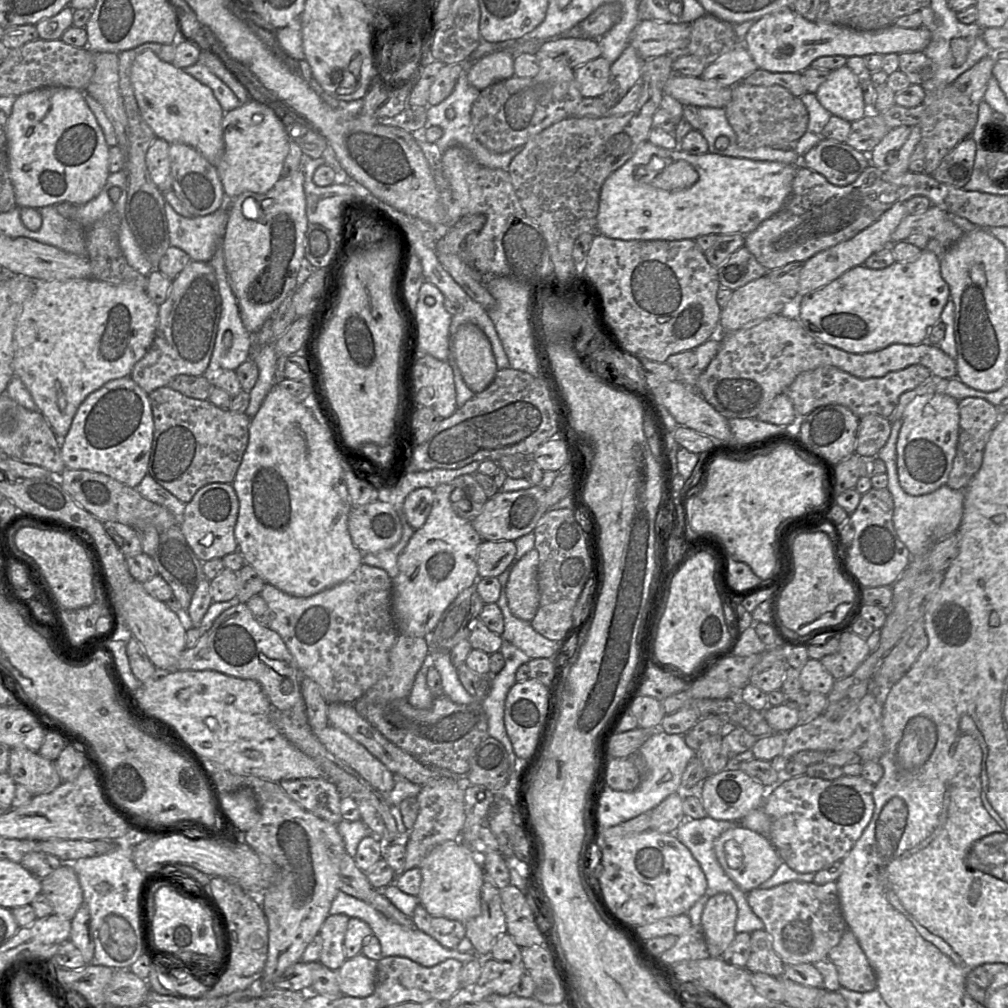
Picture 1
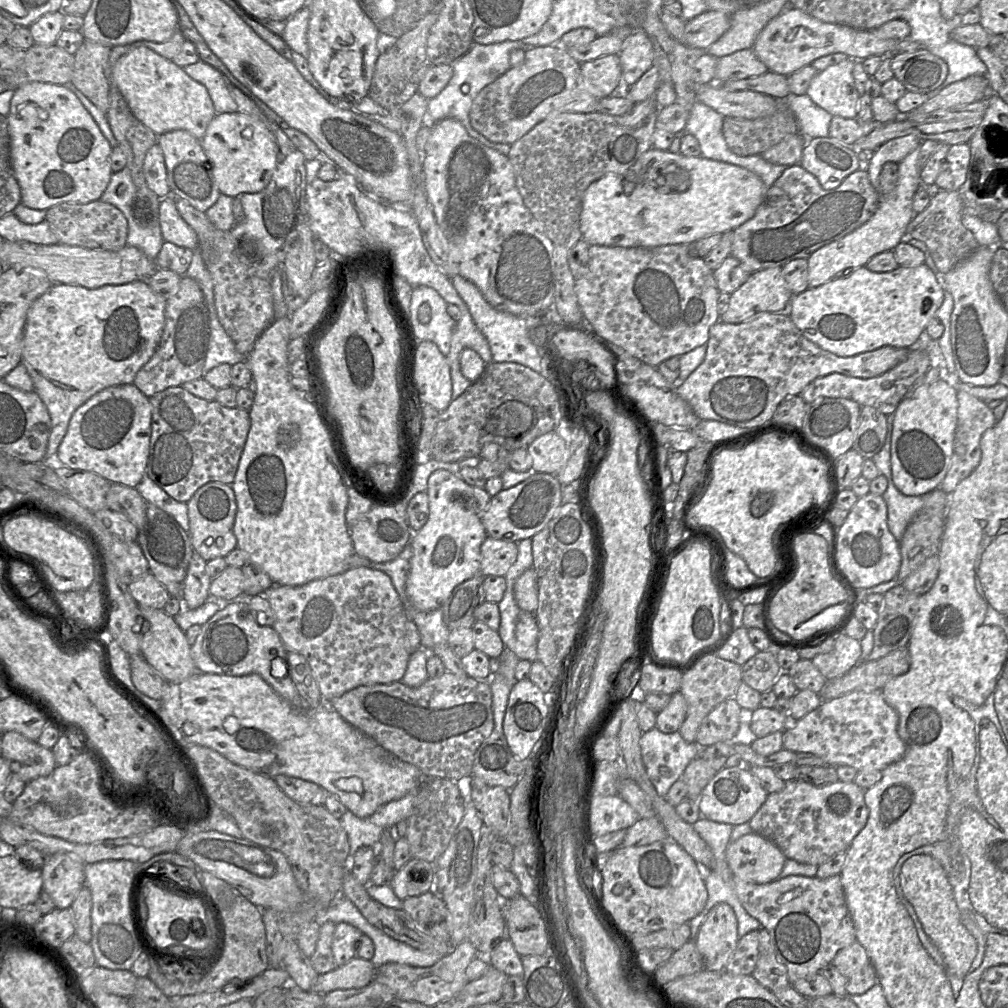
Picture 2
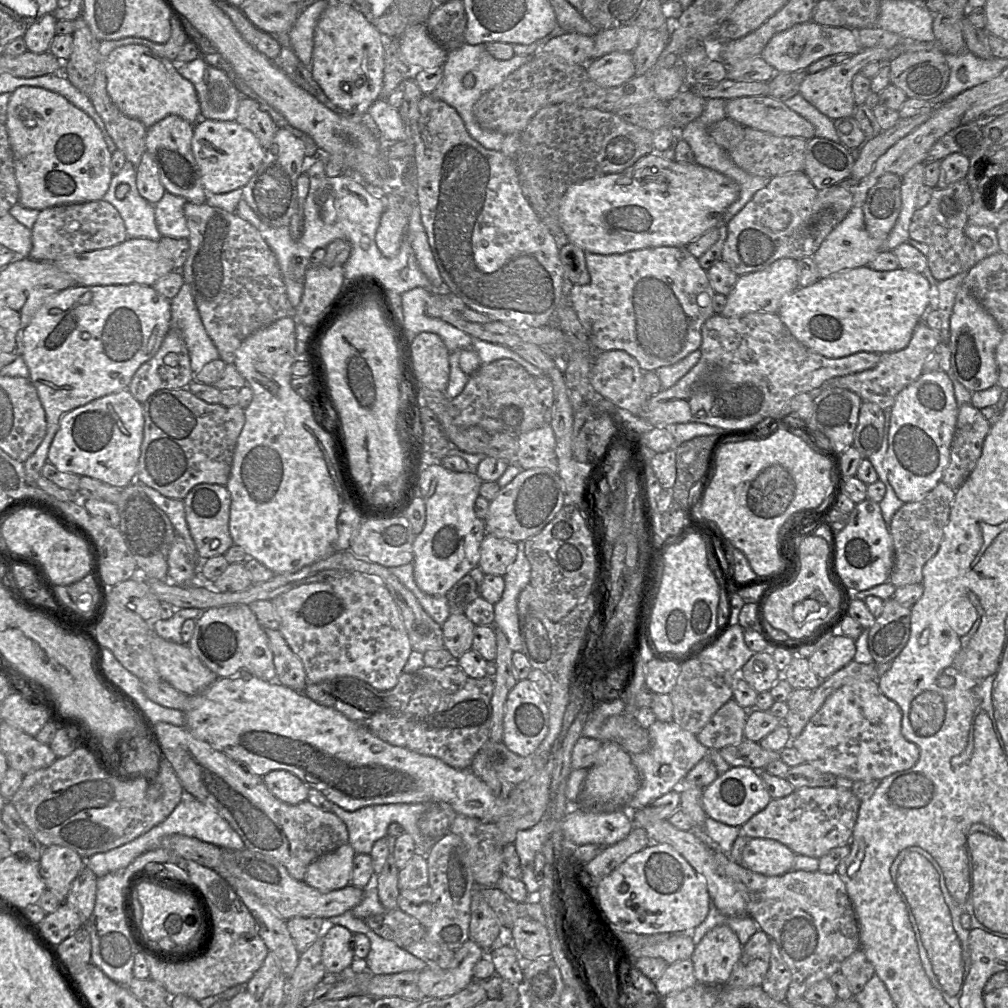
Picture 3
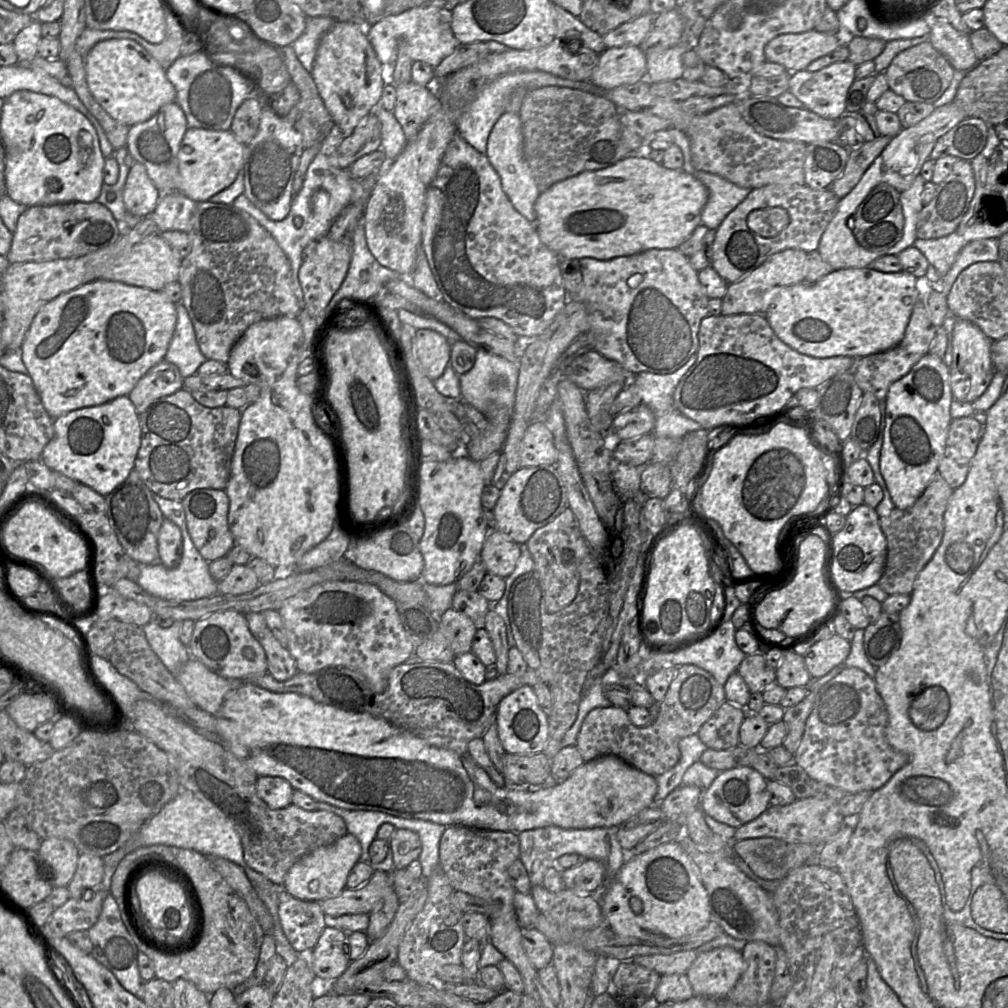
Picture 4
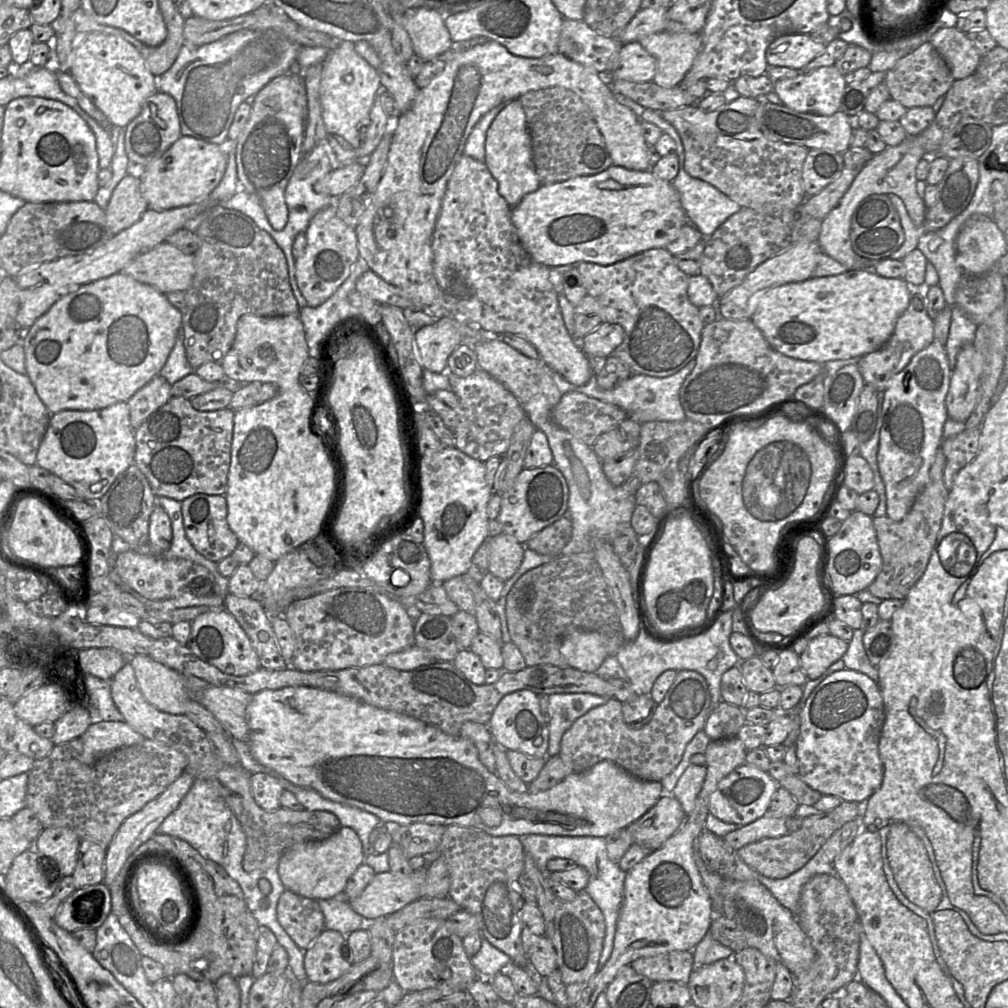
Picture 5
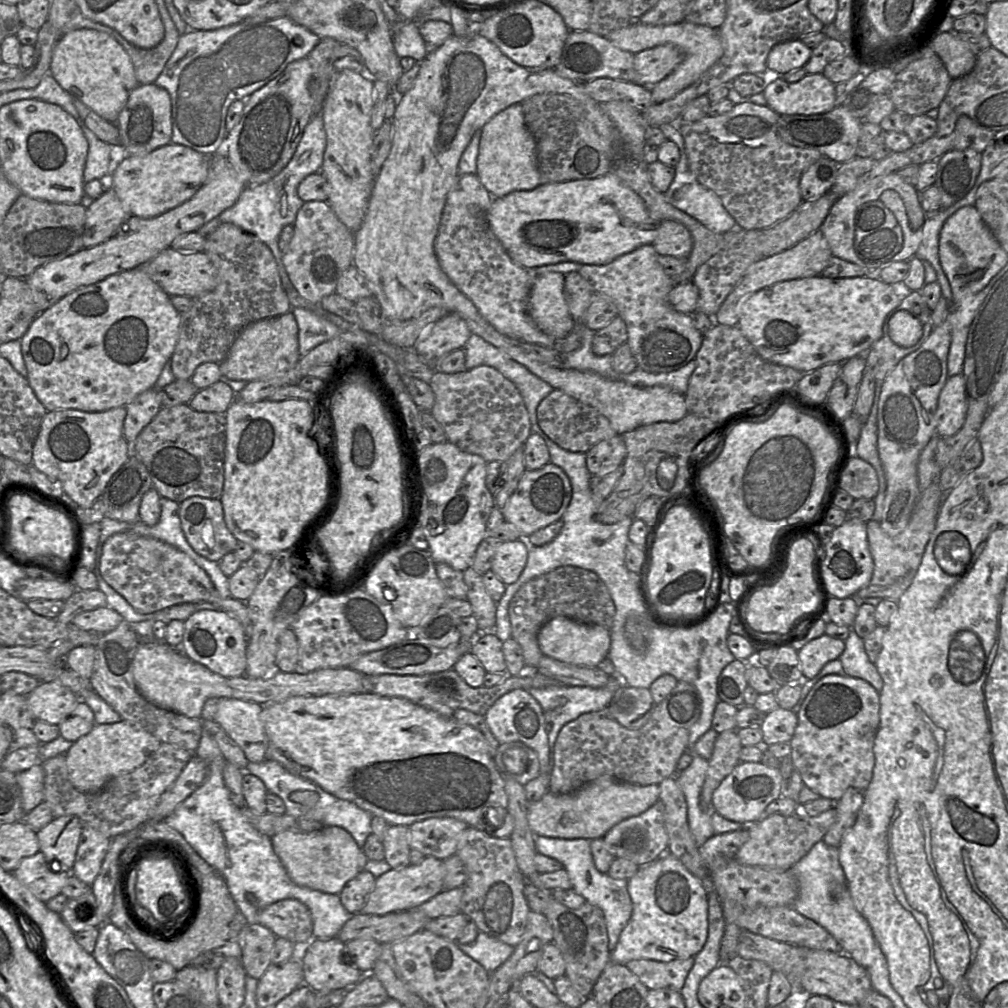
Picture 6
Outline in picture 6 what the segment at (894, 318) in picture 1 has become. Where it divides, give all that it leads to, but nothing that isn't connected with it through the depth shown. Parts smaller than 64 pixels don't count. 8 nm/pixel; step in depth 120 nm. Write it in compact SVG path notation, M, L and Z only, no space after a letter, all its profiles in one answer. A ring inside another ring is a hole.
M817 275L806 278L781 281L752 293L742 303L738 327L764 359L807 373L827 363L838 362L842 364L854 356L864 355L868 349L882 337L883 323L886 315L892 309L896 308L901 303L901 301L902 300L900 300L894 293L892 286L883 282L881 279L873 279L866 276L830 278L823 275Z

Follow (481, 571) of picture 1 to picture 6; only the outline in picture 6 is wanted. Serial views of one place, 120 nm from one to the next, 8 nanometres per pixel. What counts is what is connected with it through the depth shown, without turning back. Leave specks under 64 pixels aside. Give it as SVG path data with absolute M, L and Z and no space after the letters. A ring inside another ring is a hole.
M521 540L501 542L496 548L491 570L505 584L516 582L528 557L528 550Z

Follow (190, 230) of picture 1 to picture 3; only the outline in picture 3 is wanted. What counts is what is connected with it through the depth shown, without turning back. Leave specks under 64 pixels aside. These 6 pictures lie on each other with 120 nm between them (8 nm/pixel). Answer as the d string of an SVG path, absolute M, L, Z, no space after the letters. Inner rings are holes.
M166 191L154 205L156 226L161 236L177 239L189 238L183 209L186 202L185 198Z

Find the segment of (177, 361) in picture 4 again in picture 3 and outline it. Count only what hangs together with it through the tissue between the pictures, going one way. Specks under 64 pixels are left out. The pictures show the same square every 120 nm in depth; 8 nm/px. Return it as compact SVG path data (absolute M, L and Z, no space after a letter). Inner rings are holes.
M184 283L178 294L171 299L171 327L182 334L194 375L207 363L220 358L216 346L202 324L191 287L187 283Z

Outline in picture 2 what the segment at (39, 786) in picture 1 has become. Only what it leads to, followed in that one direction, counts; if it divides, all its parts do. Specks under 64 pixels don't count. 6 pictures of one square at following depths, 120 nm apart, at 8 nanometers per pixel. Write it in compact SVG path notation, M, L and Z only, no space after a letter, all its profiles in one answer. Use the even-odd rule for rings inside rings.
M3 732L1 747L1 755L8 761L12 772L19 774L26 782L47 776L57 767L51 749L19 732Z

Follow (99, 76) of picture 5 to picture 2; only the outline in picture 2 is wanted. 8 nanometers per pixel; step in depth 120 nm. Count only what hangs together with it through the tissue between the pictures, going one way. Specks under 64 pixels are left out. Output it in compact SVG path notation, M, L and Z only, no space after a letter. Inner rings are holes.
M145 46L121 56L112 68L112 75L133 115L157 136L174 130L185 130L201 140L216 115L204 85L192 79L184 67Z

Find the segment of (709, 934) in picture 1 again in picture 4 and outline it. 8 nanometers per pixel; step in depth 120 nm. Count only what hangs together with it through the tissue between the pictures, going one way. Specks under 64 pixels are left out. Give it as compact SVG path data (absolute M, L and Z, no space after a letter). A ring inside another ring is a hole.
M726 946L697 954L686 975L694 995L724 999L743 970L742 953Z

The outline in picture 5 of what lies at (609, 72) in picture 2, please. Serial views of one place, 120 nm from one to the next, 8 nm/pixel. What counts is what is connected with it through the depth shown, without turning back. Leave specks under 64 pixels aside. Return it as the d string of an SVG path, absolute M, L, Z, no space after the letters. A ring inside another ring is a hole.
M639 42L622 44L617 57L616 68L608 75L607 80L626 80L631 82L652 82L656 73L656 60Z

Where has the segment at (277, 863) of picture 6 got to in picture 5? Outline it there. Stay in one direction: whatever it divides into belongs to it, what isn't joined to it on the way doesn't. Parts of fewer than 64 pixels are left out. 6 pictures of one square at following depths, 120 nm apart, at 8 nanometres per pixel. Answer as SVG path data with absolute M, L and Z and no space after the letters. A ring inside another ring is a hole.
M195 779L188 793L181 800L178 808L159 826L157 833L167 834L188 842L204 858L219 864L228 875L241 887L247 905L260 926L269 928L275 935L278 944L283 946L289 957L289 974L301 982L309 982L304 967L305 950L300 949L285 932L277 919L277 905L281 894L286 890L282 883L278 868L254 870L246 872L242 866L246 850L245 833L223 797L212 785L204 780ZM267 879L271 885L269 894L264 895L258 882ZM342 896L317 900L323 915L325 929L336 930L342 935L365 929L369 922L356 913L349 901Z

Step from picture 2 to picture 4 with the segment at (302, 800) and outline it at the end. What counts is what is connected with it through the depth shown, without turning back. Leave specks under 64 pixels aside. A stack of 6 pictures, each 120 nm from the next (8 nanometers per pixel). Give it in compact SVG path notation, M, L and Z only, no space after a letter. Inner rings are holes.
M259 776L256 781L257 796L273 810L286 808L292 804L294 789L281 777Z

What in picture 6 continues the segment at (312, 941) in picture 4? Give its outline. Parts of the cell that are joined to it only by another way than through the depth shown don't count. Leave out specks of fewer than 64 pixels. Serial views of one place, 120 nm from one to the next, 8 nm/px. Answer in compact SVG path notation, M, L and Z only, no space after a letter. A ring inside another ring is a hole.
M283 899L265 907L259 913L259 923L270 929L276 937L286 938L299 947L314 939L311 912L297 899Z

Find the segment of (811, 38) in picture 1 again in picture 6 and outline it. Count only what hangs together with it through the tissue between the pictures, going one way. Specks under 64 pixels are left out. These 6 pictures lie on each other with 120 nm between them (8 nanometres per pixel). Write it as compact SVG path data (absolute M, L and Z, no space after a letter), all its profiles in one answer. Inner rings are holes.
M798 38L780 42L768 53L767 72L770 75L783 75L791 70L804 67L811 53L812 49Z

